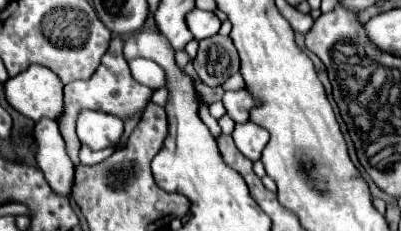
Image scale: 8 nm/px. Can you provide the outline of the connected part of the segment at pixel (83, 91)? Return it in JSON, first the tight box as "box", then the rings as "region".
{"box":[57,35,151,165],"region":[[[115,35],[109,43],[109,49],[107,53],[103,55],[101,59],[101,65],[99,69],[95,71],[95,75],[87,81],[75,81],[75,83],[69,83],[65,85],[65,109],[63,113],[57,117],[57,123],[59,123],[59,130],[63,139],[65,139],[67,153],[74,165],[80,163],[79,150],[81,143],[78,140],[75,132],[75,121],[77,121],[77,115],[83,111],[83,109],[91,109],[91,111],[103,111],[103,113],[109,113],[109,115],[115,115],[123,121],[131,119],[133,115],[139,115],[145,105],[149,103],[151,99],[151,89],[145,87],[145,85],[139,85],[131,73],[129,73],[129,67],[127,67],[127,61],[123,57],[123,37],[121,35]]]}

